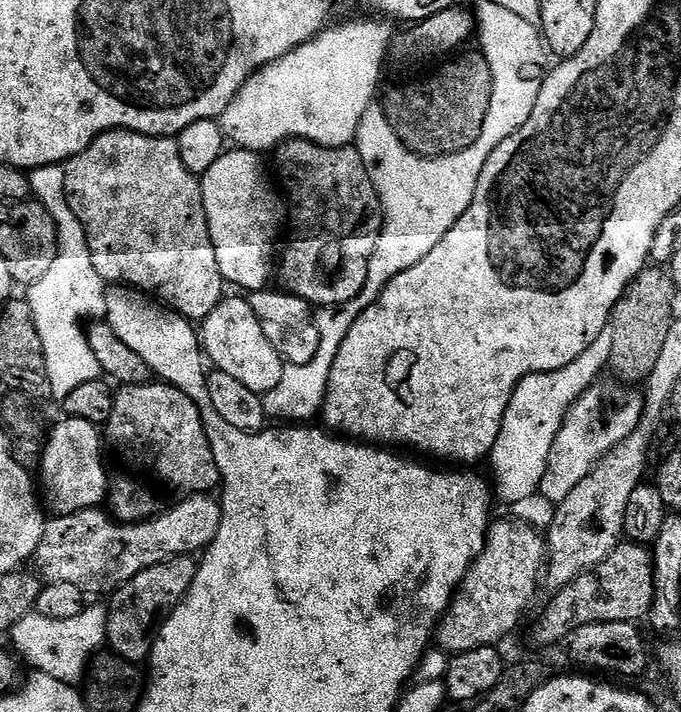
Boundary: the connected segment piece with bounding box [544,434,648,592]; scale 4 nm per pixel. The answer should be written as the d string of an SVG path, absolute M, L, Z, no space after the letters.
M631 434L628 435L557 505L553 524L546 532L550 561L544 574L545 585L547 582L554 592L569 587L577 577L607 560L623 541L626 506L643 483L648 467L642 458L642 450L636 450L638 443Z

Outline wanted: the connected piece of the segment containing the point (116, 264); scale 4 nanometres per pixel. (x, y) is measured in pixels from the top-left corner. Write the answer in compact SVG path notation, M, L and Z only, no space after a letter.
M123 130L104 132L96 138L89 148L82 150L82 154L78 154L74 159L67 161L63 168L65 170L66 198L69 199L71 209L74 210L74 214L78 216L79 222L85 228L90 254L93 256L94 269L105 282L111 282L113 285L128 285L129 288L139 289L149 297L159 301L164 308L171 309L191 322L204 321L220 305L221 300L225 299L226 296L226 291L224 292L226 279L222 270L218 268L218 258L210 238L206 206L200 189L201 181L183 162L182 154L179 152L179 146L175 139L143 136L141 132Z

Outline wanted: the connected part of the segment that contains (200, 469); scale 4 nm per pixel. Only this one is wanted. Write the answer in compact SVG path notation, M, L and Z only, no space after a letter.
M149 382L121 387L116 392L114 414L110 414L102 436L106 441L110 500L120 504L124 512L152 514L157 511L156 503L159 500L161 509L172 508L188 496L211 493L211 488L220 484L220 471L214 460L198 406L187 394L170 383Z

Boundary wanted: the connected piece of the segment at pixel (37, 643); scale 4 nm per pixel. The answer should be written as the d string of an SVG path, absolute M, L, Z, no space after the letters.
M92 603L84 608L82 614L62 621L33 614L22 618L22 622L13 626L10 633L13 644L11 647L19 653L22 660L24 655L29 669L50 674L50 678L58 678L58 682L76 686L85 679L90 661L105 647L108 638L108 617L109 609L105 605Z

